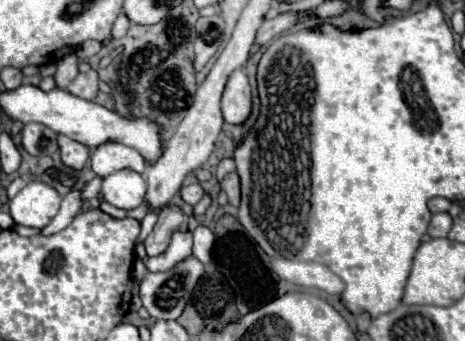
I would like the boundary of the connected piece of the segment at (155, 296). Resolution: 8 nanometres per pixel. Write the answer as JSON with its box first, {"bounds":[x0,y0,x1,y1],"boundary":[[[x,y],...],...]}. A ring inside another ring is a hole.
{"bounds":[140,256,204,320],"boundary":[[[188,256],[166,272],[148,272],[140,284],[140,298],[148,314],[156,320],[176,320],[190,294],[204,274],[204,264]]]}

